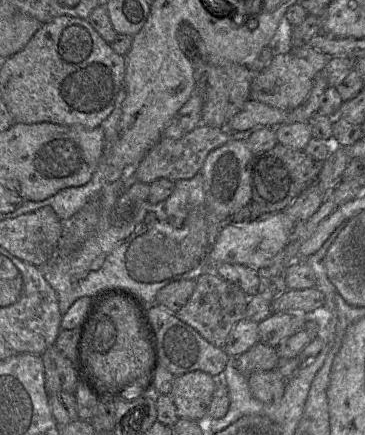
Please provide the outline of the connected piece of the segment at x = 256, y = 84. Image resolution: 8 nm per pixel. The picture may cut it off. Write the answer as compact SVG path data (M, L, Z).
M275 53L250 86L250 100L291 111L307 99L313 79L298 66L292 53Z

